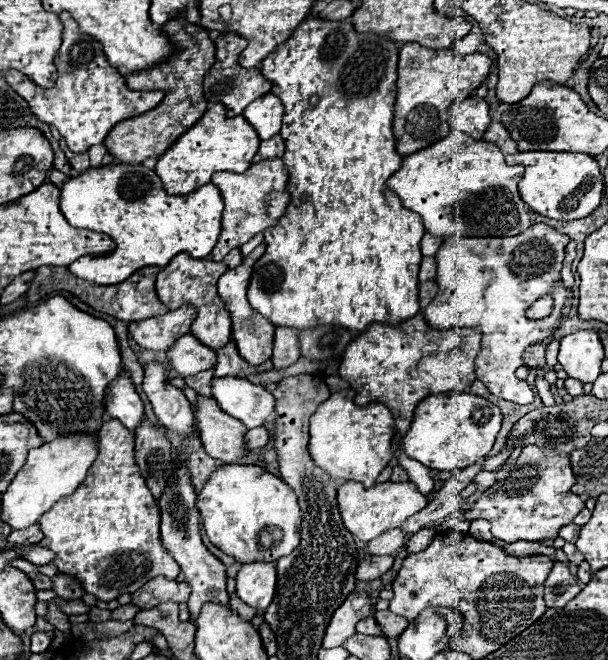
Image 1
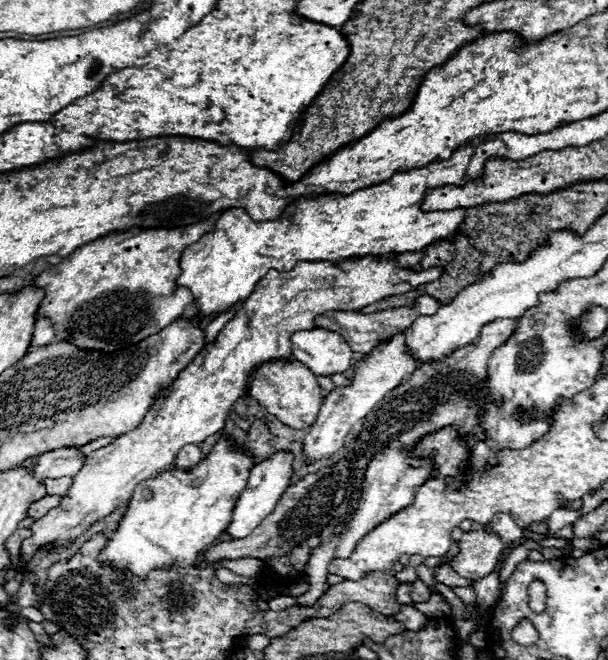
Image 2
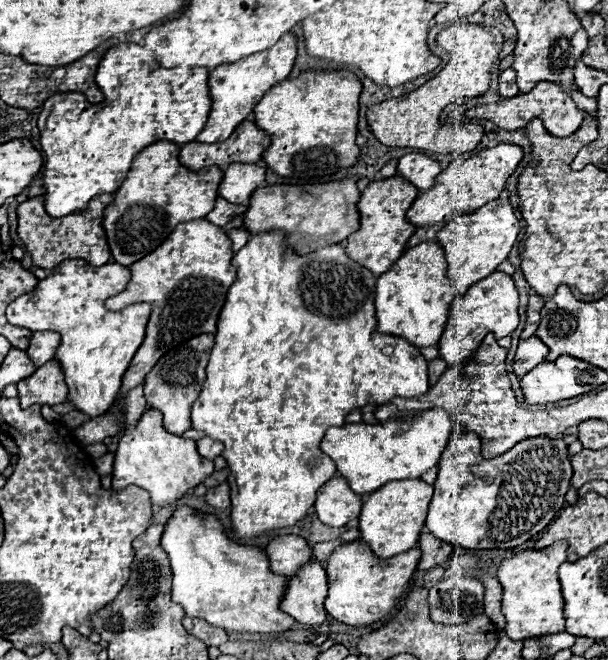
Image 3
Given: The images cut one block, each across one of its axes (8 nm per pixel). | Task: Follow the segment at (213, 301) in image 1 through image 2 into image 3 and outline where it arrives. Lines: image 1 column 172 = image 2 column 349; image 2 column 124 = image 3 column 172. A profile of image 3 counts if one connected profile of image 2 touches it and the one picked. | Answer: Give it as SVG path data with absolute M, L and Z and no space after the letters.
M148 408L146 414L142 414L142 418L138 420L138 424L122 432L118 450L114 452L112 488L122 490L134 484L150 492L152 504L170 506L172 502L182 498L188 490L204 482L204 478L210 476L212 472L214 462L202 458L196 452L196 442L166 432L162 426L162 414L158 410Z

